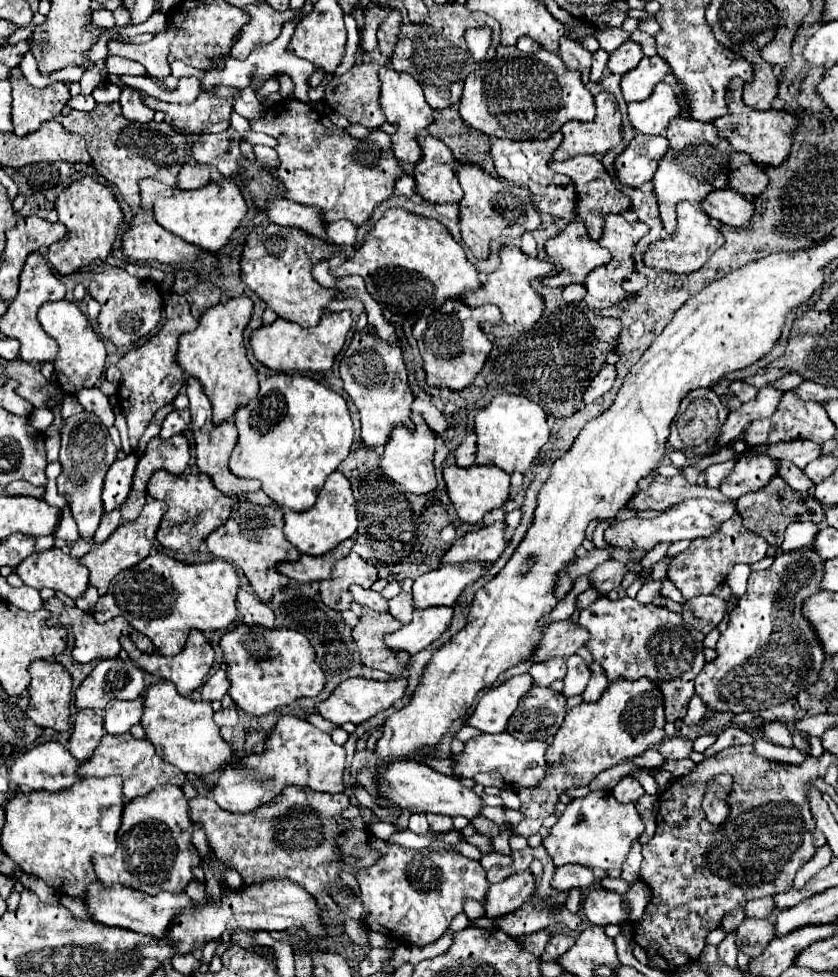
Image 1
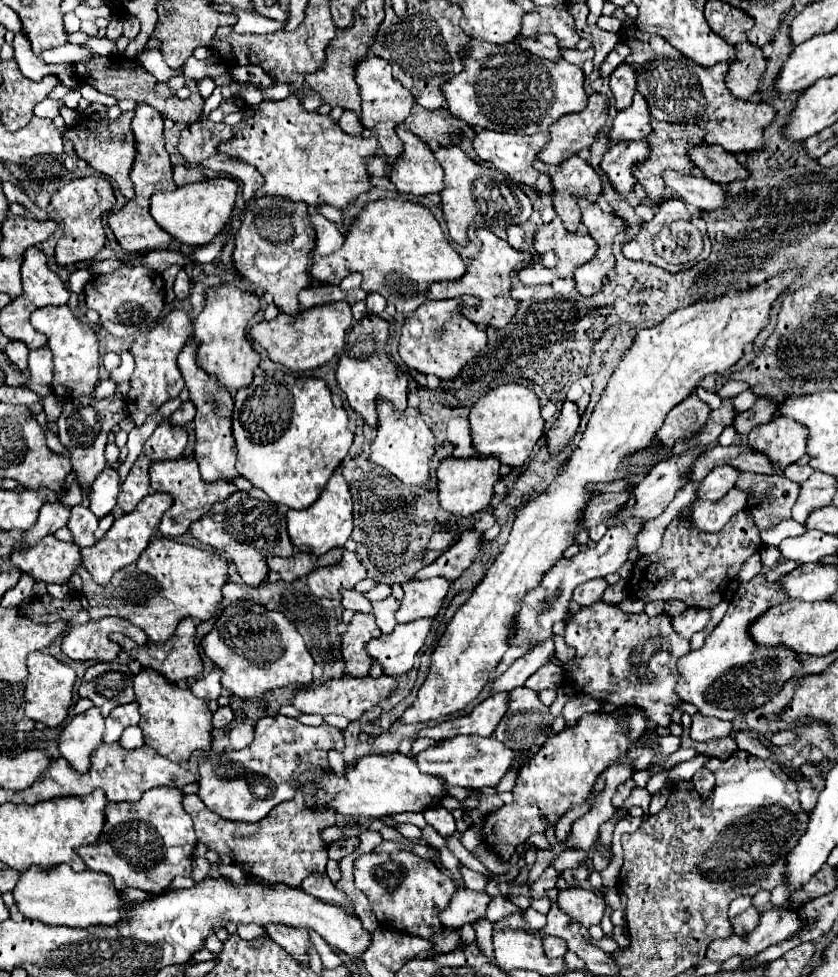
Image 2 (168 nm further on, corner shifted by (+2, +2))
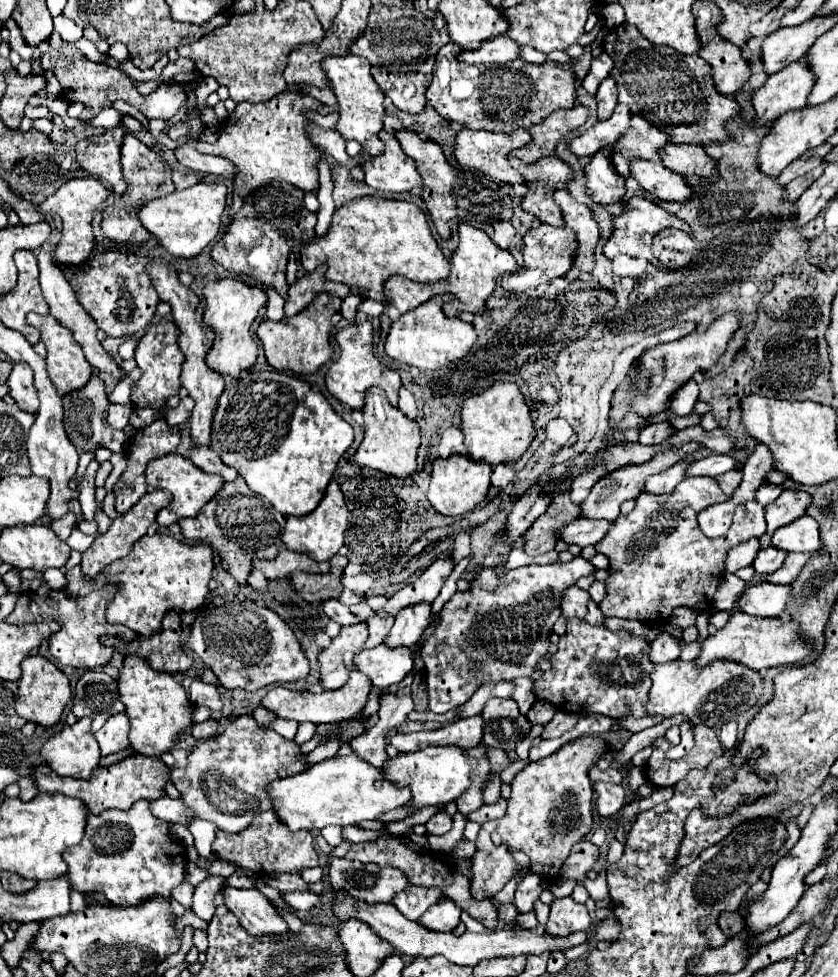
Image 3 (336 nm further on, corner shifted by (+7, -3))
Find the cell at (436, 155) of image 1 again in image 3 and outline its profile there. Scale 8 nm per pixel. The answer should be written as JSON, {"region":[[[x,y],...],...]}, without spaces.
{"region":[[[381,131],[381,141],[385,143],[385,155],[377,155],[361,163],[361,169],[365,173],[363,181],[377,189],[377,191],[393,191],[403,193],[411,191],[413,187],[421,185],[421,177],[415,169],[415,163],[411,157],[405,157],[399,141],[393,133]]]}

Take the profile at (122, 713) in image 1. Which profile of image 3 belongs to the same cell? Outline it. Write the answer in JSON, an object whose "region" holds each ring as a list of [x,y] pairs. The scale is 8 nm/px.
{"region":[[[117,713],[109,717],[109,721],[95,733],[95,739],[99,741],[101,755],[113,755],[129,747],[129,719],[125,713]]]}

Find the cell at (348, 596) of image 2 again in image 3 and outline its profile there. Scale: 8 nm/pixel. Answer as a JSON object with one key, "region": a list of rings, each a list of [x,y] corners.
{"region":[[[337,599],[325,601],[325,603],[323,603],[323,613],[325,613],[331,621],[335,621],[335,623],[339,623],[339,625],[359,623],[359,619],[349,611],[349,607],[345,607],[343,603],[339,603]]]}

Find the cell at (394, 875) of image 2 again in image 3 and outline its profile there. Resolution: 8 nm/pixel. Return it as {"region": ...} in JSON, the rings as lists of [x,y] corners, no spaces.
{"region":[[[349,859],[329,861],[327,883],[335,891],[349,891],[351,897],[367,903],[391,903],[393,895],[409,885],[407,877],[399,869],[383,869],[375,863]]]}

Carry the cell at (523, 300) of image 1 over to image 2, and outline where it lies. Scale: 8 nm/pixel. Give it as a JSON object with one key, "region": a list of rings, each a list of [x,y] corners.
{"region":[[[486,228],[478,230],[478,238],[482,242],[482,252],[470,260],[468,270],[464,274],[464,278],[456,280],[456,282],[442,282],[442,284],[432,284],[428,290],[428,298],[432,300],[446,300],[446,298],[454,298],[454,296],[476,296],[482,300],[482,304],[478,308],[468,308],[466,316],[482,326],[492,326],[492,328],[504,328],[518,312],[520,302],[516,298],[512,298],[510,290],[512,290],[512,272],[516,266],[522,266],[530,254],[514,250],[506,240],[494,236],[492,232],[488,232]]]}

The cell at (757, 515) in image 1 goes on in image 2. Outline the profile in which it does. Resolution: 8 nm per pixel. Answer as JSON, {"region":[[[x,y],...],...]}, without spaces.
{"region":[[[742,472],[736,482],[738,490],[749,494],[749,503],[755,501],[756,505],[749,505],[748,511],[754,519],[758,530],[770,530],[782,520],[792,518],[792,506],[798,500],[800,484],[788,480],[784,474],[754,474]]]}

